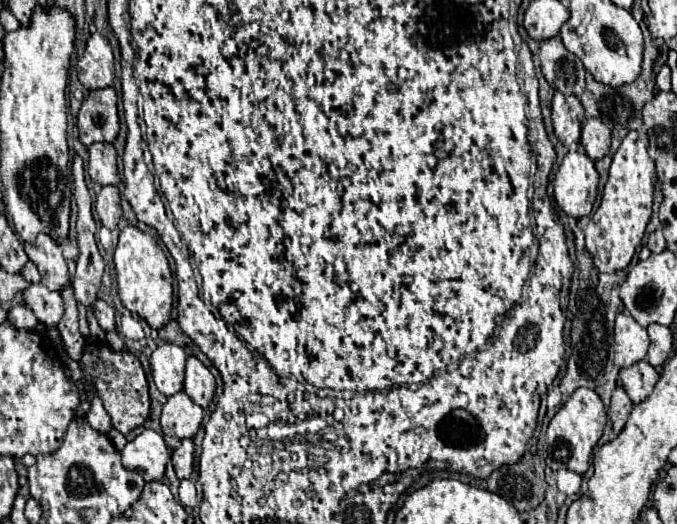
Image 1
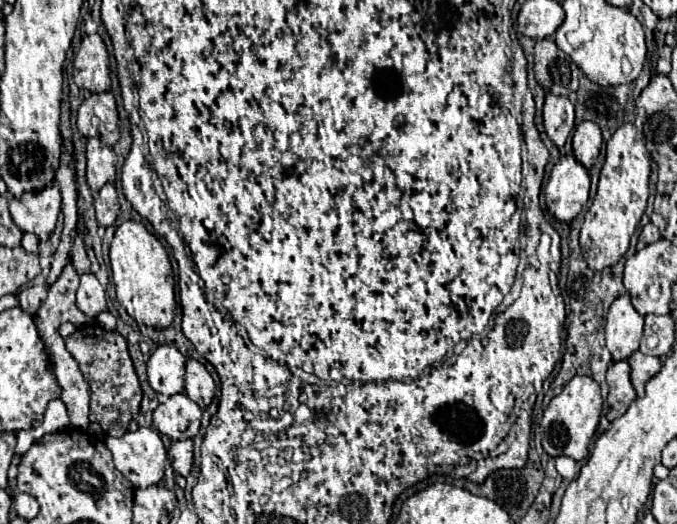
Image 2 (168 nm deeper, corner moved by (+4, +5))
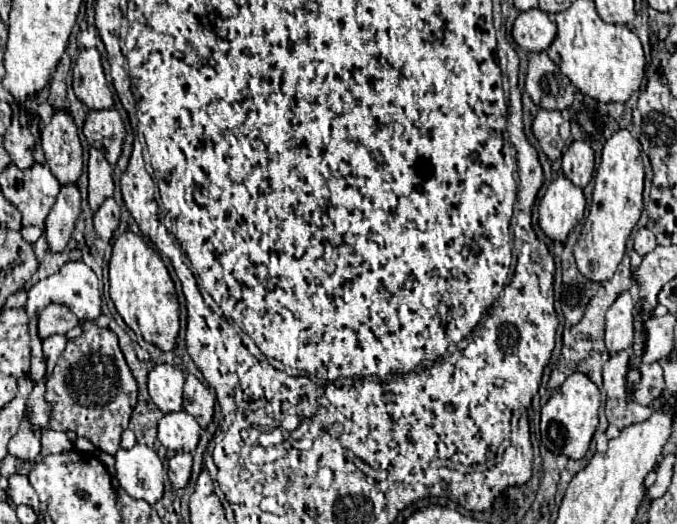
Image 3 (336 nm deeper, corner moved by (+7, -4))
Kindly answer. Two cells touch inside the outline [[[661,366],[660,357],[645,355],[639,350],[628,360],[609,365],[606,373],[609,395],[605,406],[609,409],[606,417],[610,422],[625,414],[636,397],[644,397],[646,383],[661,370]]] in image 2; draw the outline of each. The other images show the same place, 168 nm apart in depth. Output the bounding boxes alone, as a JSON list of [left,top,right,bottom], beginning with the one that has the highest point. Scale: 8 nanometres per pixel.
[[628,350,661,397],[605,360,636,422]]

